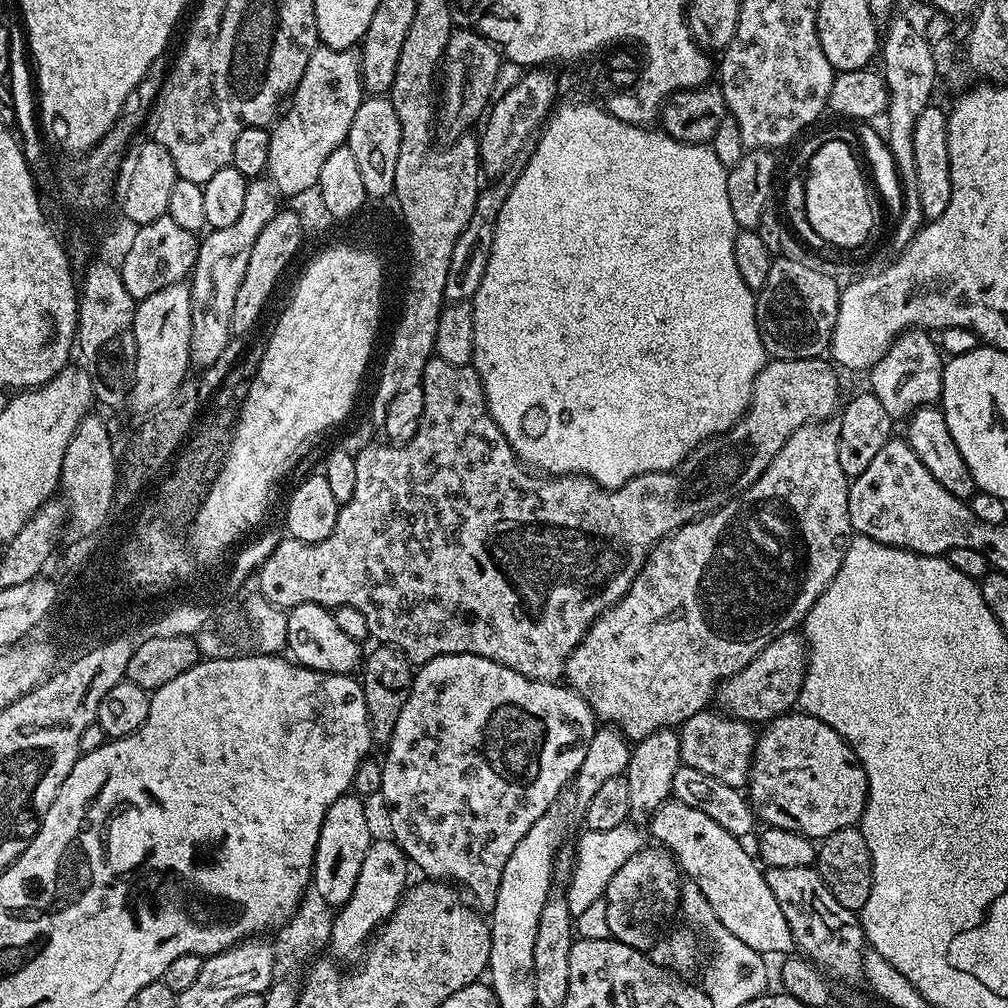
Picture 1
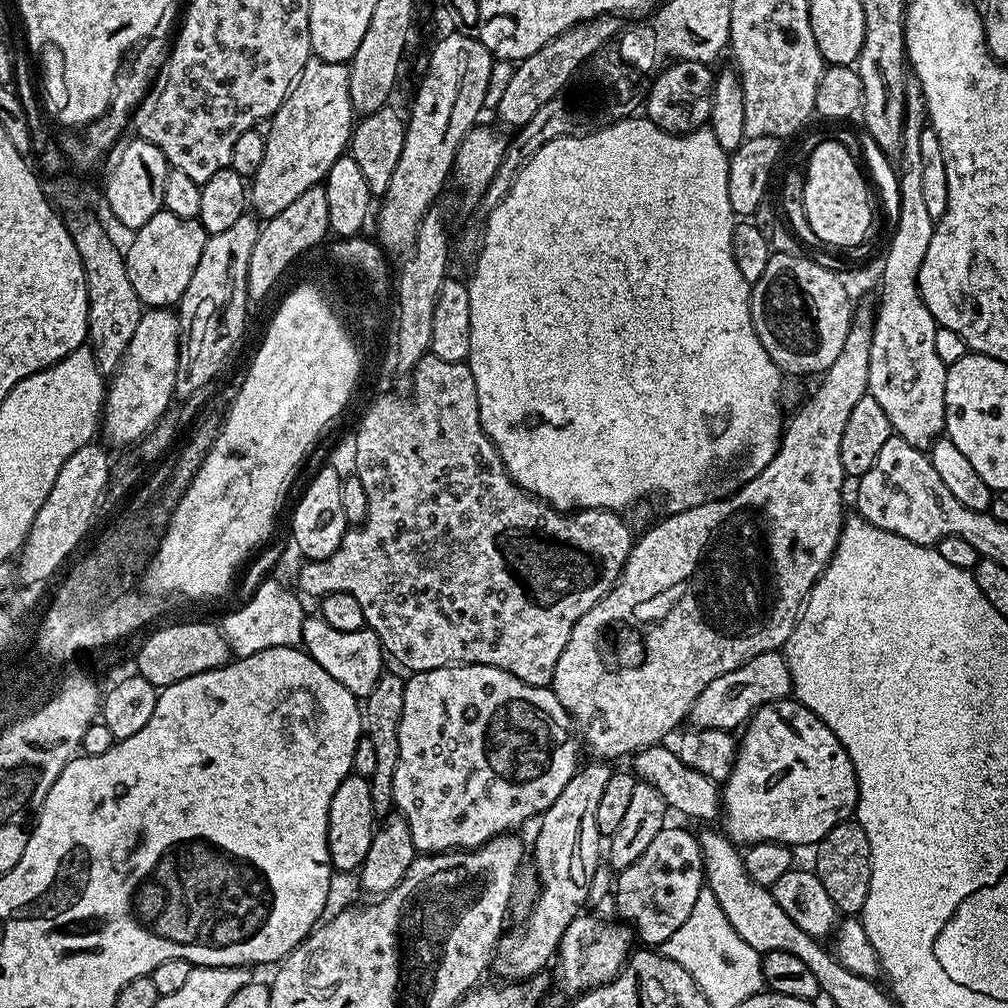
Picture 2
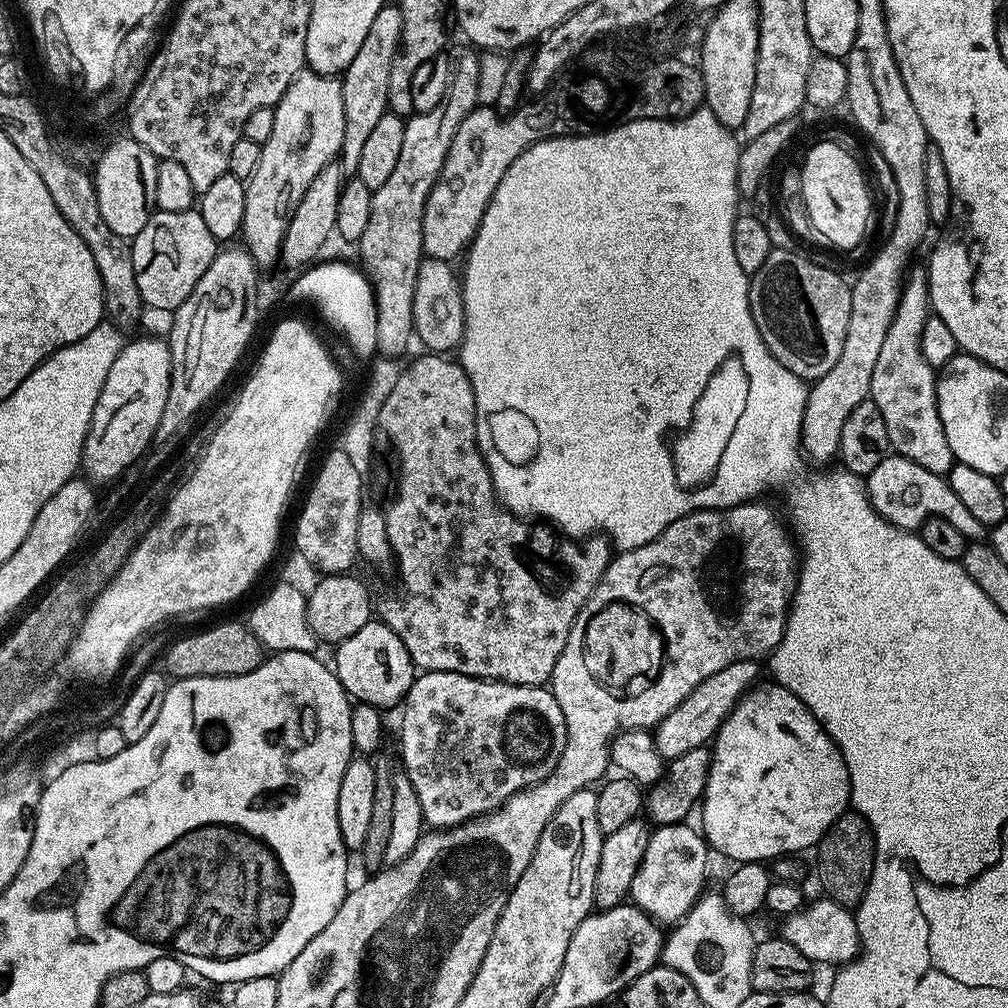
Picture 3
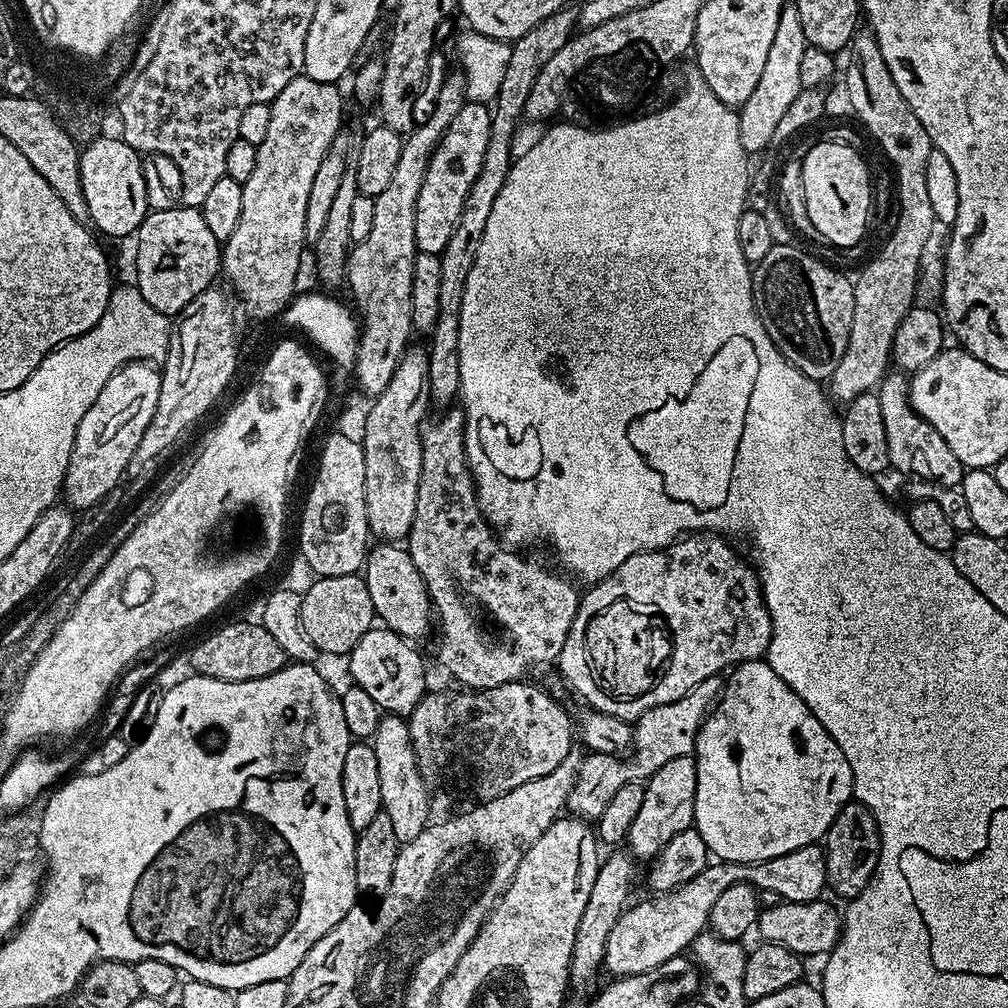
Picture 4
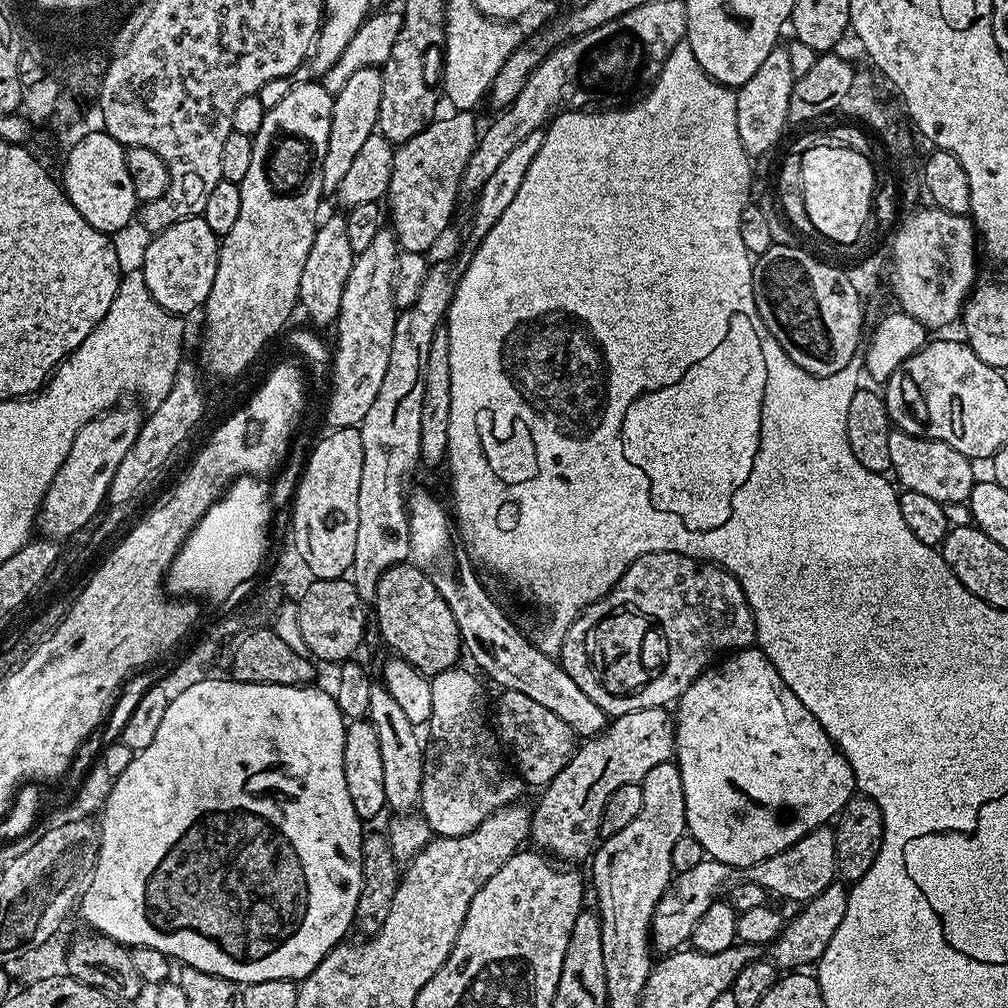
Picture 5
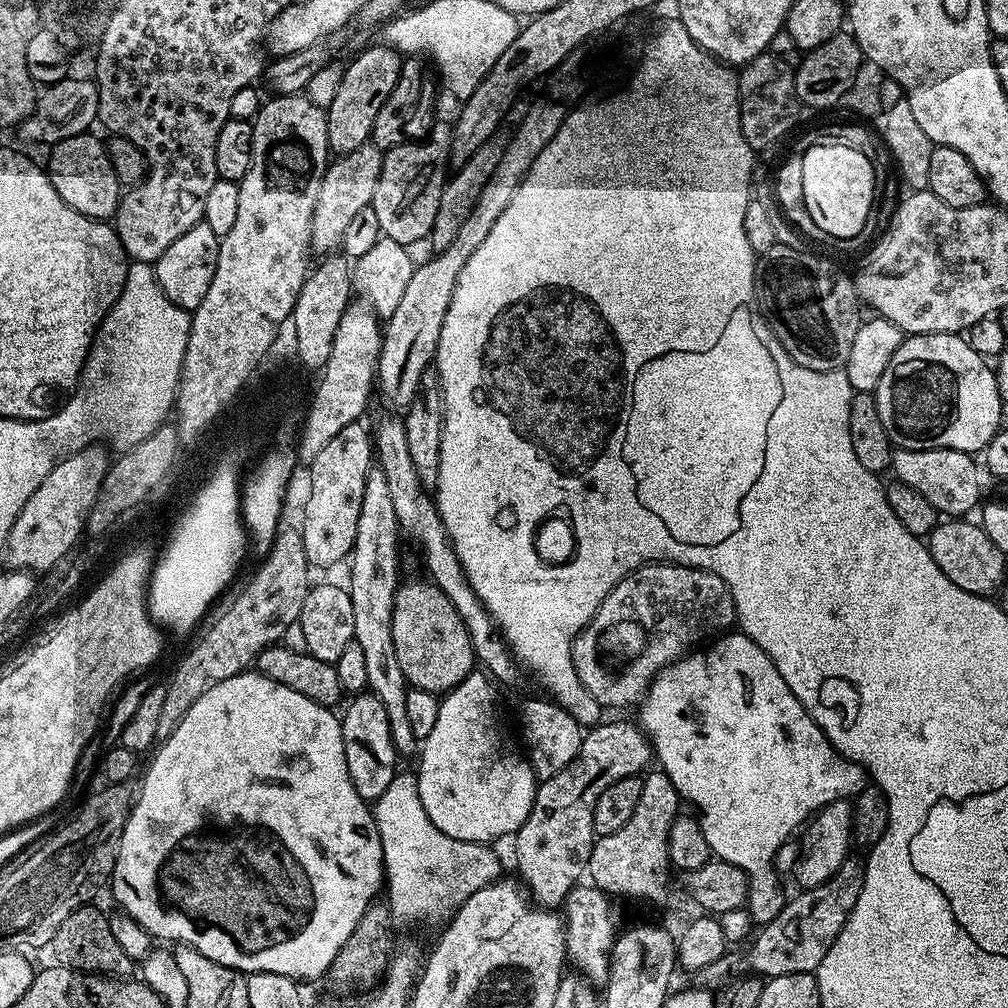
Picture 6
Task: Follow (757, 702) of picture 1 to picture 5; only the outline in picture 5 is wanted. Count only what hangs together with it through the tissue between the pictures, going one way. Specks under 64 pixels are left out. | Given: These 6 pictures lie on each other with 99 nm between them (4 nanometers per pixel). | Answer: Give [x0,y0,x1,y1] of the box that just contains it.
[530,707,676,862]

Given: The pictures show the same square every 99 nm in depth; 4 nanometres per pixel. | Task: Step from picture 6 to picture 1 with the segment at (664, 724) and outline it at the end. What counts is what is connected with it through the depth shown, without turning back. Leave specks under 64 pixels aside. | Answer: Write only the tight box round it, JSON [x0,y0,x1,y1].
[746,710,868,842]

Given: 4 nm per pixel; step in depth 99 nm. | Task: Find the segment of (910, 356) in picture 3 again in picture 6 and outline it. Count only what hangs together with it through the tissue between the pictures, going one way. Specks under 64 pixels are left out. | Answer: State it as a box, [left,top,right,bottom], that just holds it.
[891,448,982,518]

